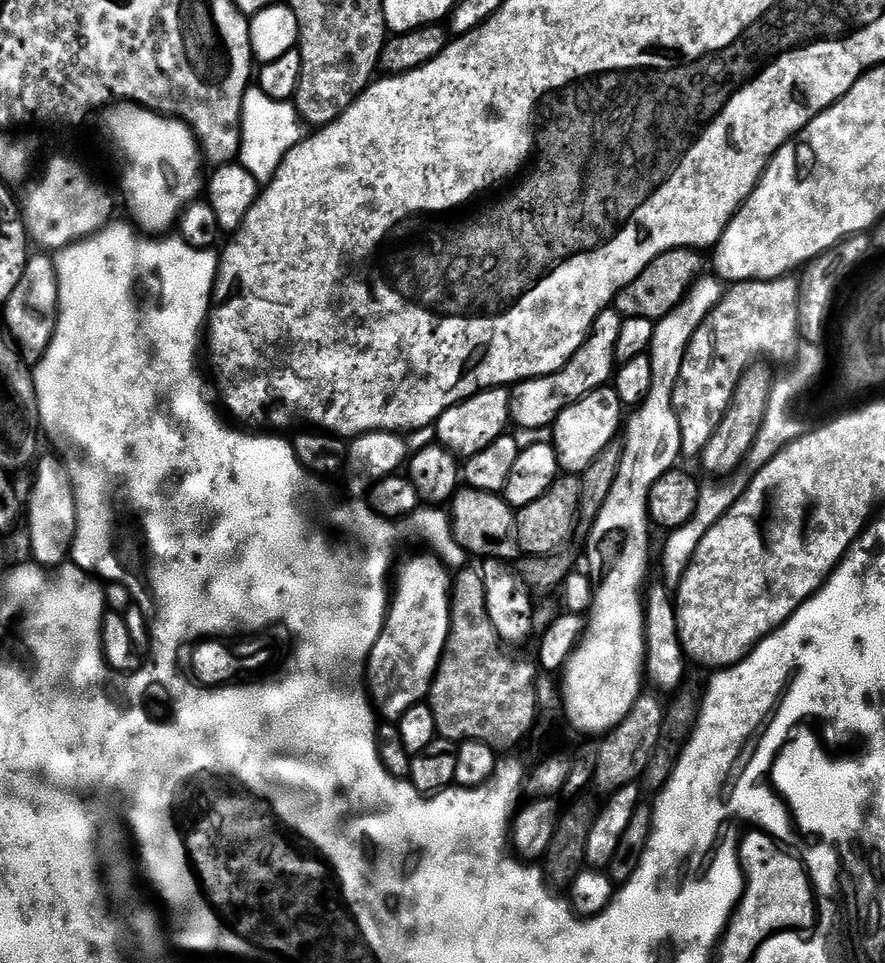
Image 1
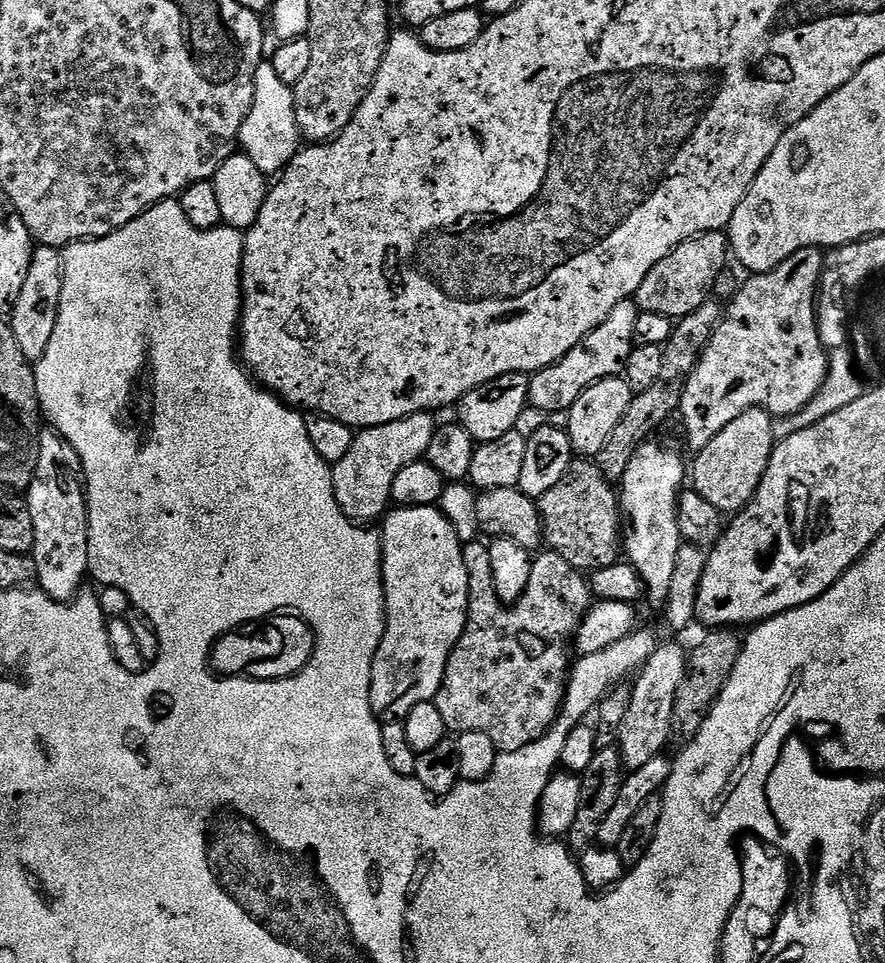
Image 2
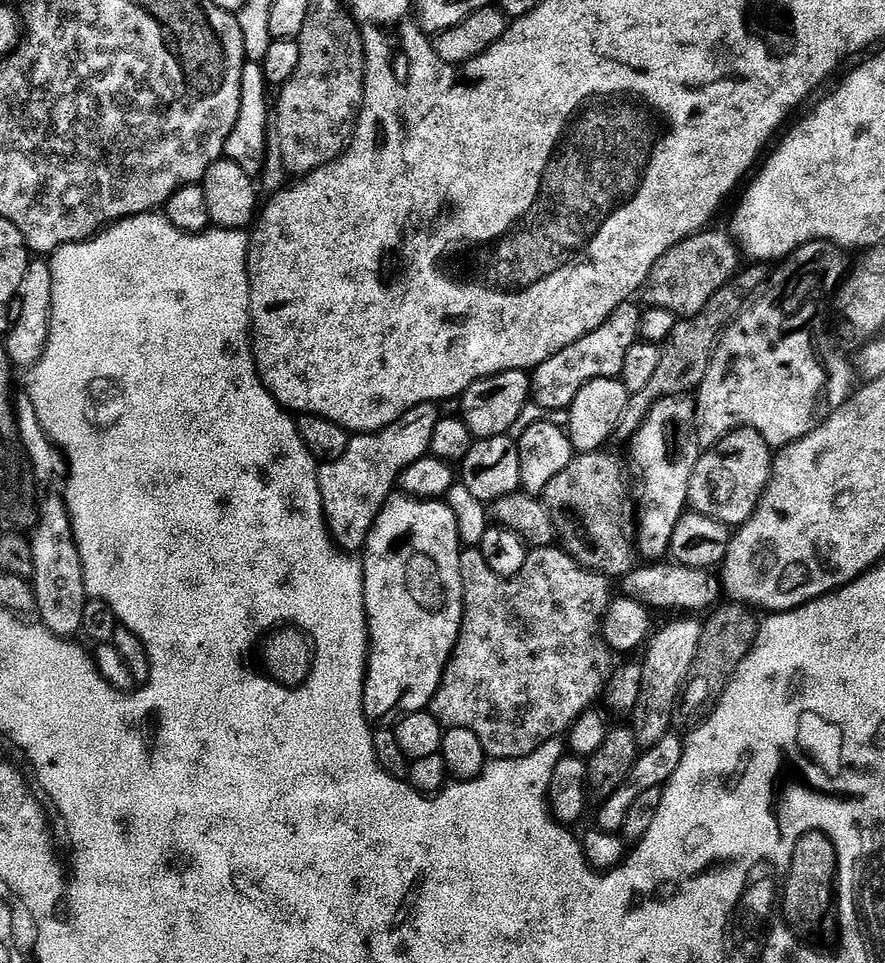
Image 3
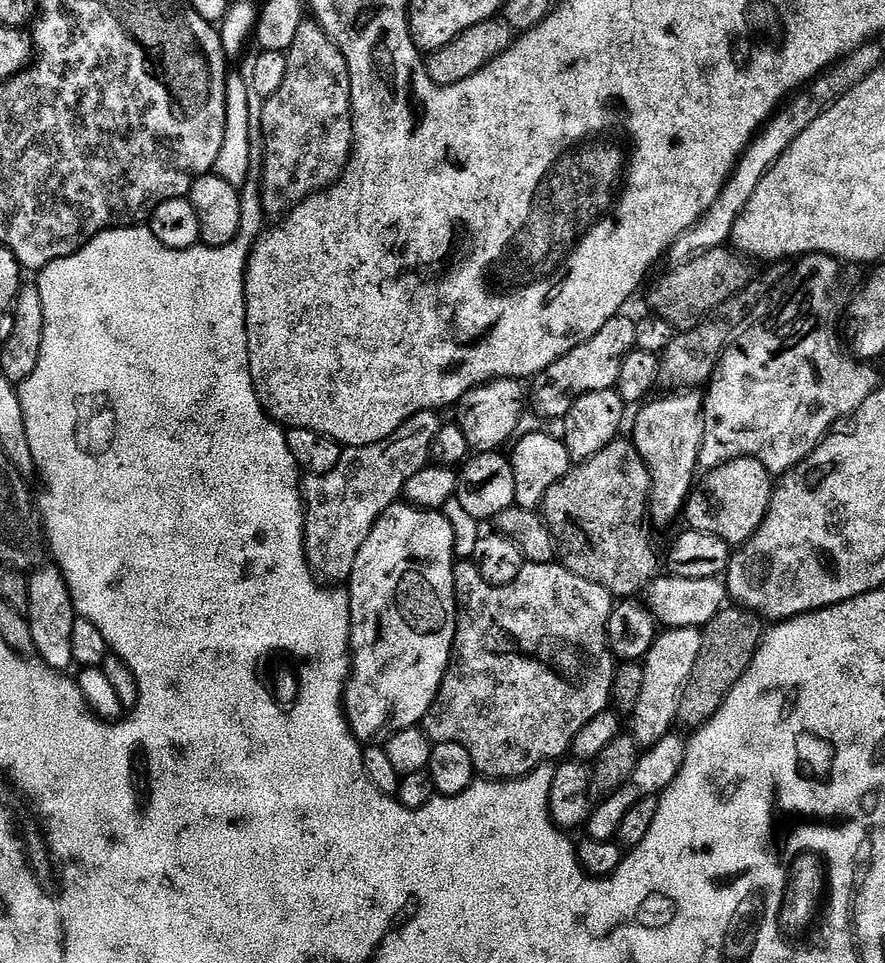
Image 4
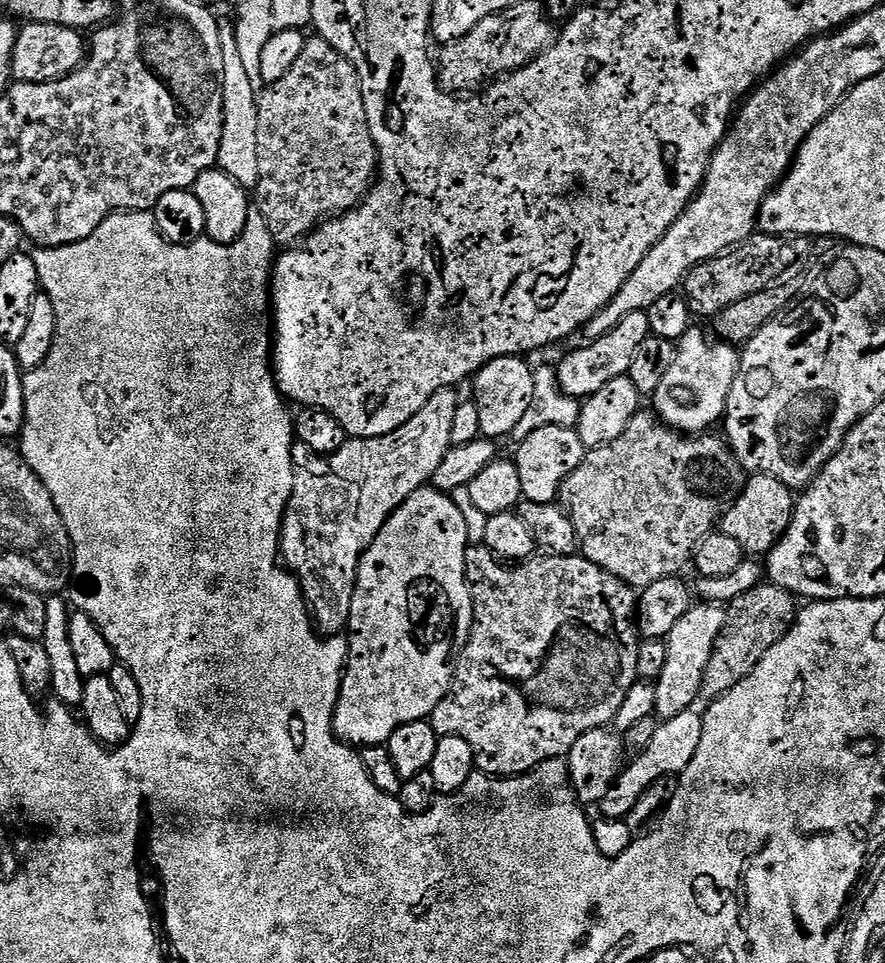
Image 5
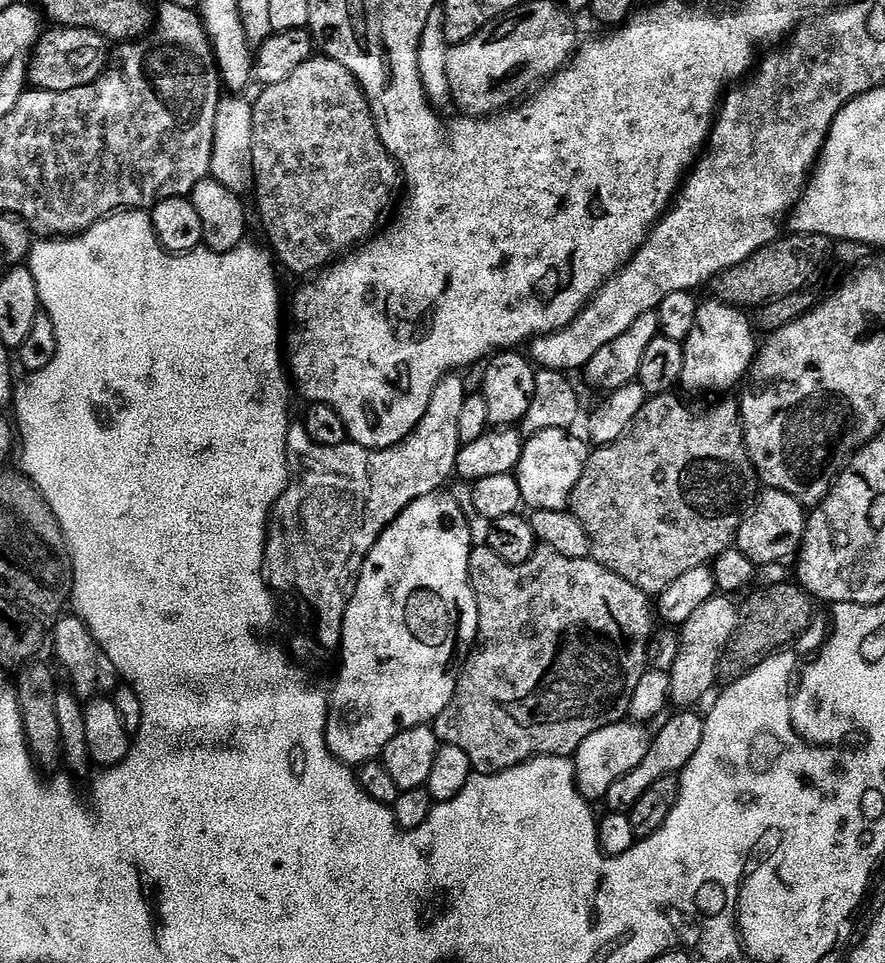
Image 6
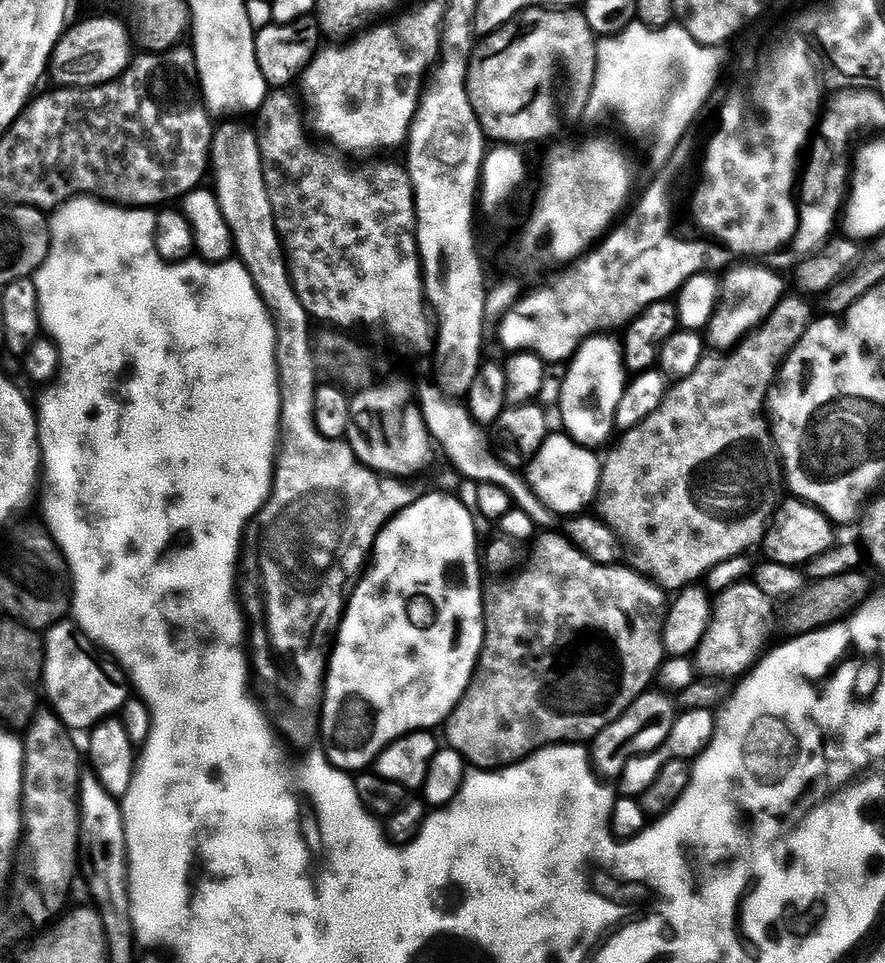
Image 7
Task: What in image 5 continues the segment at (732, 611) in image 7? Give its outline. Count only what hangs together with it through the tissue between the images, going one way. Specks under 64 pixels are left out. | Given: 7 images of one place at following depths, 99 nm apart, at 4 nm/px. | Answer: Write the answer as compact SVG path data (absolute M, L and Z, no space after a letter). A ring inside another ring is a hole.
M700 602L692 606L684 617L679 618L666 639L666 662L660 675L655 677L655 715L660 720L669 720L678 714L689 711L700 696L702 678L706 662L714 650L714 642L724 629L725 609L719 603Z

